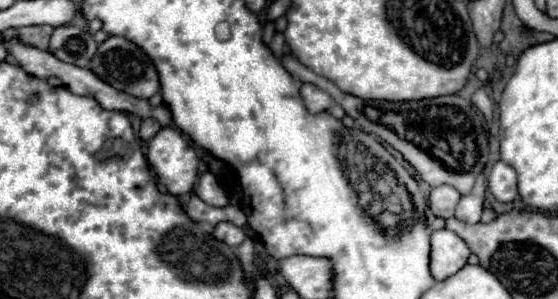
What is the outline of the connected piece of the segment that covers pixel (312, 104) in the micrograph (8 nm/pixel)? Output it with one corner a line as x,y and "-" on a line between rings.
303,84
303,86
301,86
301,98
303,98
303,102
305,102
305,108
307,108
309,112
313,112
313,114
325,112
325,110
329,110
331,104
333,104
331,96
325,94
323,90
319,90
319,88
313,86
313,84

